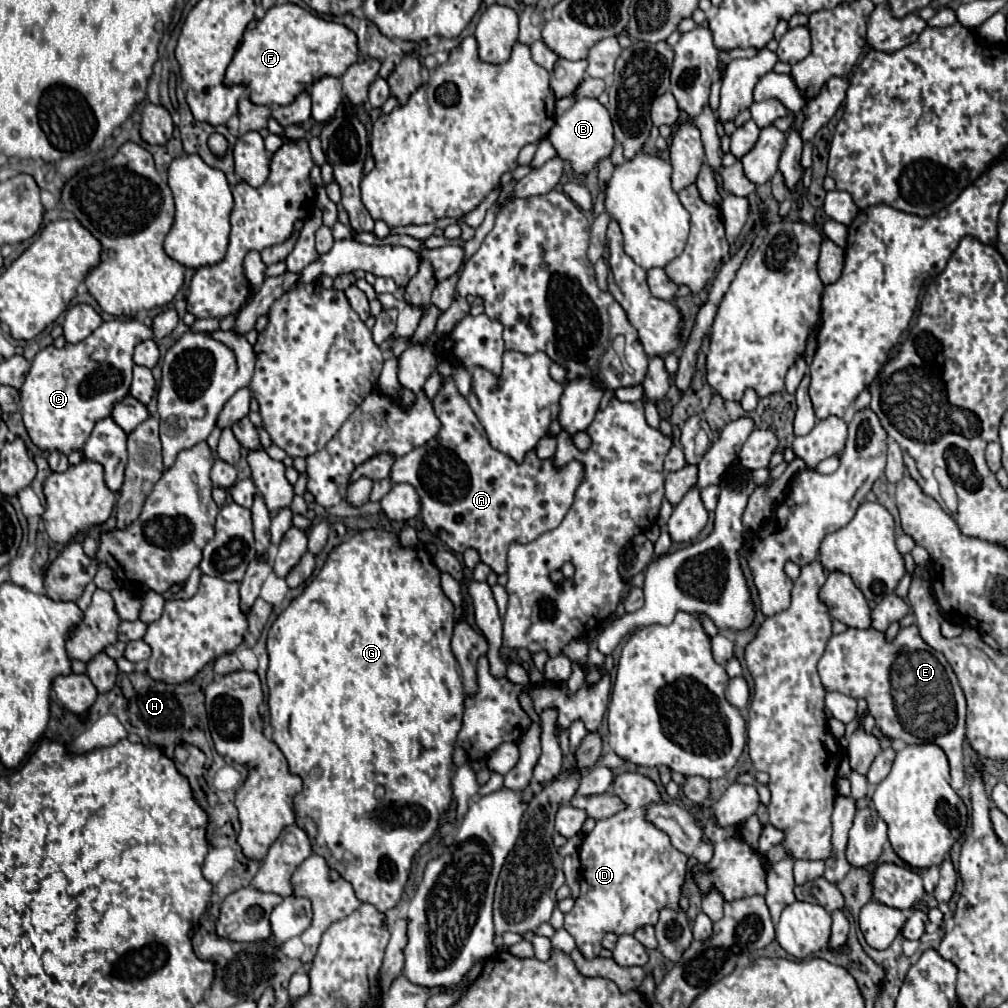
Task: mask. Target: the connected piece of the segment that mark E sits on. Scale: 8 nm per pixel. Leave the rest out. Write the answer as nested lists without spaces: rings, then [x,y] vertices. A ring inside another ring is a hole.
[[[915,625],[901,627],[893,641],[887,641],[885,633],[879,633],[875,629],[853,629],[849,627],[845,633],[833,635],[825,647],[825,653],[821,655],[817,663],[817,671],[821,677],[821,683],[825,691],[839,691],[843,695],[849,695],[853,699],[865,699],[869,713],[875,717],[877,727],[881,733],[889,739],[901,739],[907,745],[919,745],[925,741],[931,741],[939,745],[951,767],[951,787],[957,791],[965,783],[965,771],[963,771],[963,741],[965,741],[965,695],[957,683],[957,677],[947,663],[945,655],[931,649],[919,635],[919,629]]]

